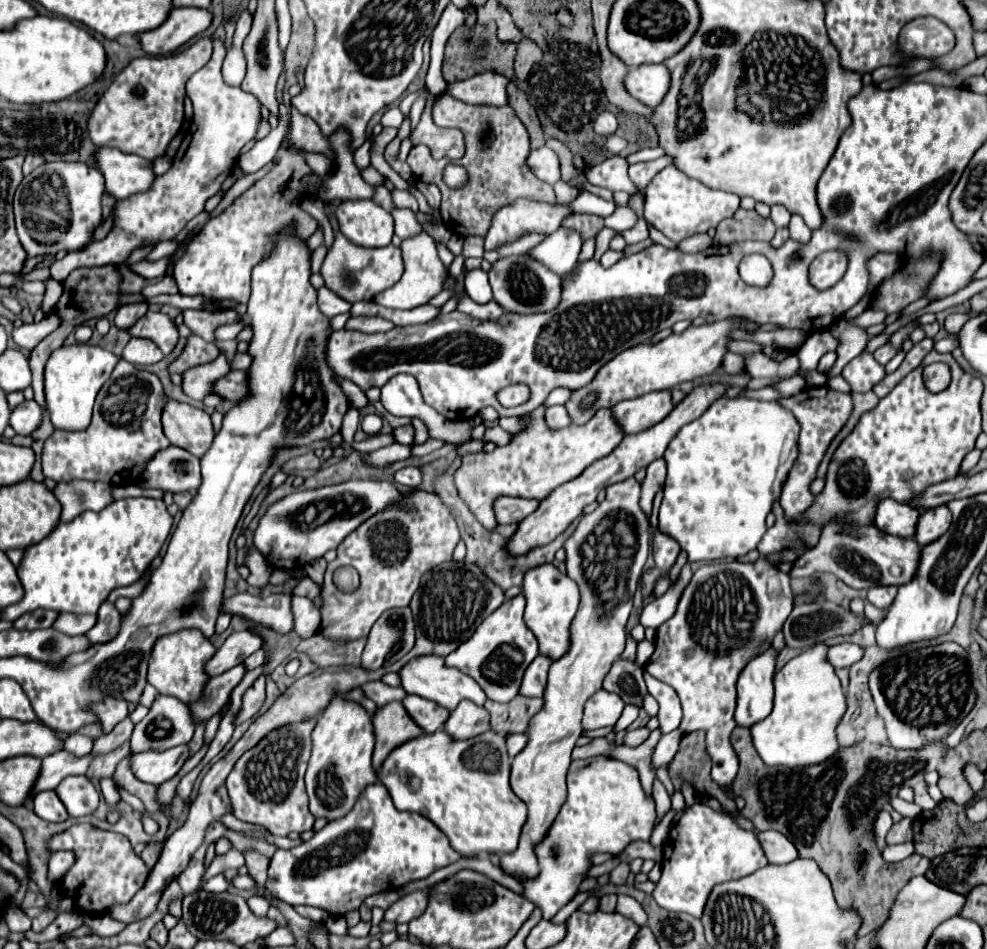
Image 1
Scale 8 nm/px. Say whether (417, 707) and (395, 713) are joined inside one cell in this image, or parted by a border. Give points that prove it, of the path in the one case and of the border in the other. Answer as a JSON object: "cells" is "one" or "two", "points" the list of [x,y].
{"cells":"two","points":[[402,702],[406,711],[408,711],[408,715],[412,717],[418,727],[425,731],[425,734]]}

